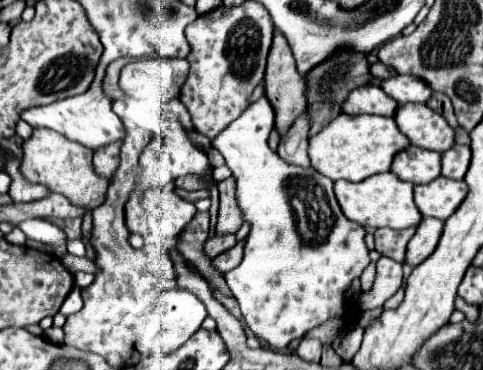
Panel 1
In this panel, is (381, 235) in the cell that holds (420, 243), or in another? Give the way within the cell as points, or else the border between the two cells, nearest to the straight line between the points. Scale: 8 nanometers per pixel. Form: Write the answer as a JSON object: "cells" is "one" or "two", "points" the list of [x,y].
{"cells":"two","points":[[403,263],[405,259],[405,252],[408,241],[414,236],[416,228]]}

